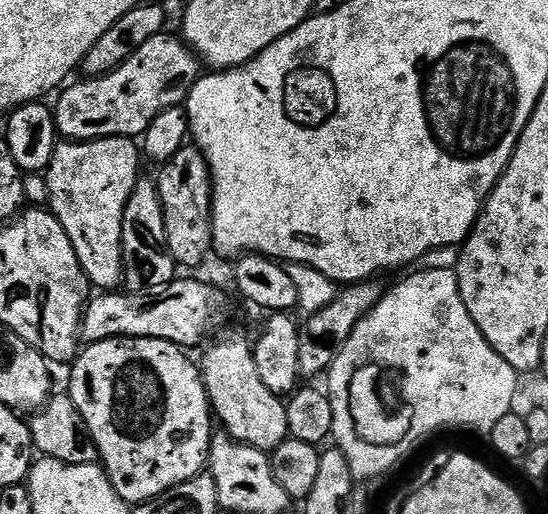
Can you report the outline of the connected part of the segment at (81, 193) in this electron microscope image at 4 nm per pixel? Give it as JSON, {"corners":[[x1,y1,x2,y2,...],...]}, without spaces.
{"corners":[[96,138,93,142,64,140,57,145,52,163,46,171,50,209,62,224,66,236,70,236,70,244,78,256,78,264,84,269,89,283,100,292,115,291,119,287,116,285,126,278,122,252,122,216,142,174,140,158,142,159,141,151,130,138]]}

